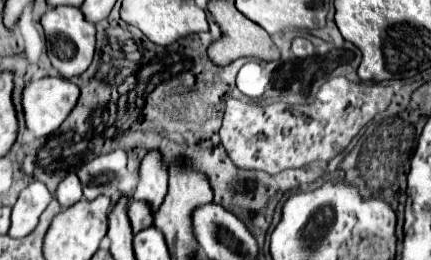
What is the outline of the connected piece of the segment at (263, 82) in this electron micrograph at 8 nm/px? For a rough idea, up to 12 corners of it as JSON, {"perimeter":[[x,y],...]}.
{"perimeter":[[257,61],[247,62],[236,77],[249,97],[264,94],[271,84]]}

